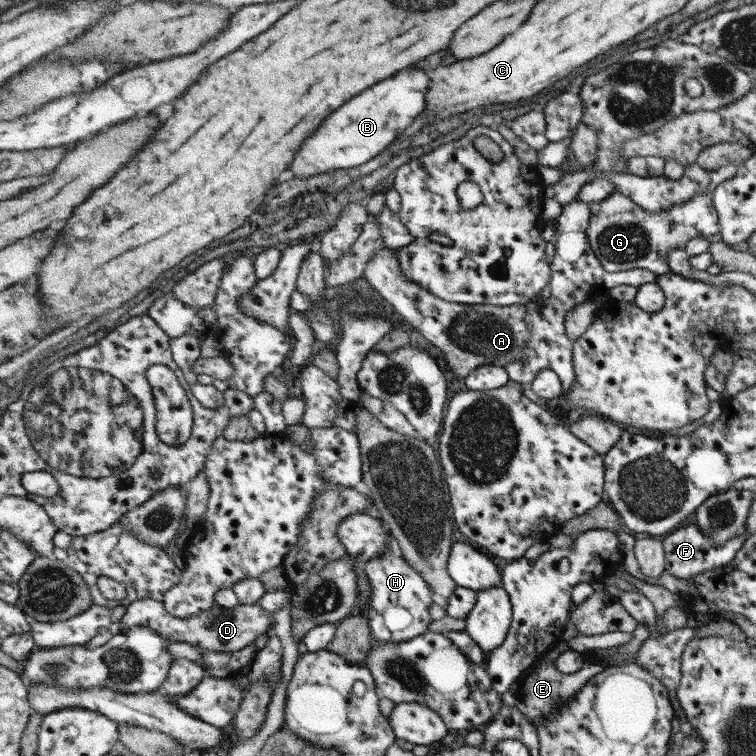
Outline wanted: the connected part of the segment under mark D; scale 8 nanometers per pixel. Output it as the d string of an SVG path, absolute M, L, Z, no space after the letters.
M141 599L131 603L115 630L121 632L133 627L151 627L158 630L161 636L171 641L181 641L197 645L204 650L214 652L238 652L254 642L257 636L268 634L274 617L271 617L260 601L255 603L239 603L233 608L213 605L211 609L201 611L191 617L181 618L169 614L159 601Z

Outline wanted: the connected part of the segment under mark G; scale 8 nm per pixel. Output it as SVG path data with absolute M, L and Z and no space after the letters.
M617 191L605 200L591 203L590 207L589 242L605 270L612 273L641 268L658 278L670 272L670 265L666 262L669 250L683 249L691 238L713 236L719 232L712 195L703 191L695 193L681 205L671 205L652 213L641 210L630 197Z

